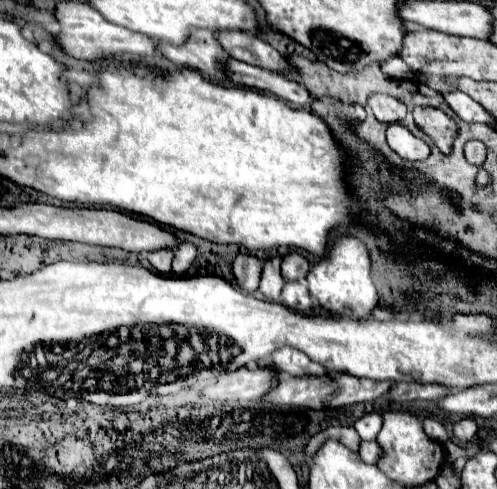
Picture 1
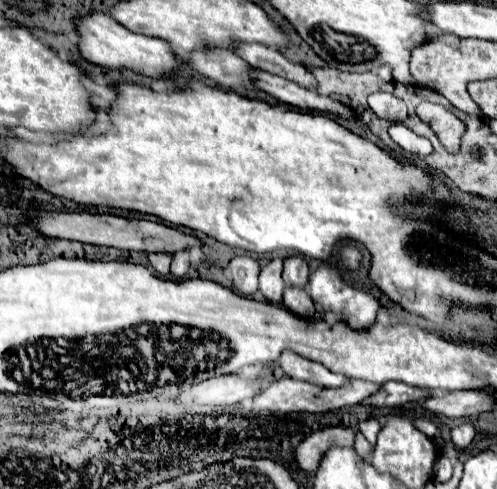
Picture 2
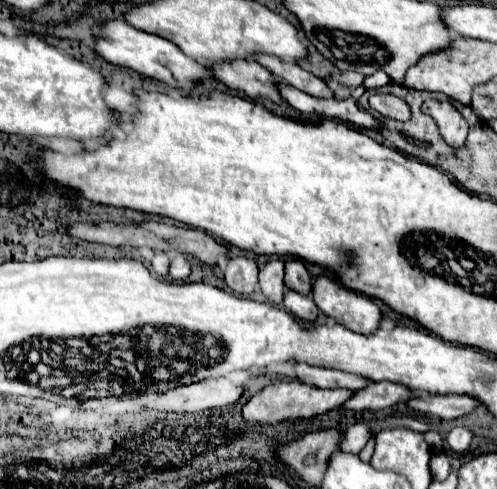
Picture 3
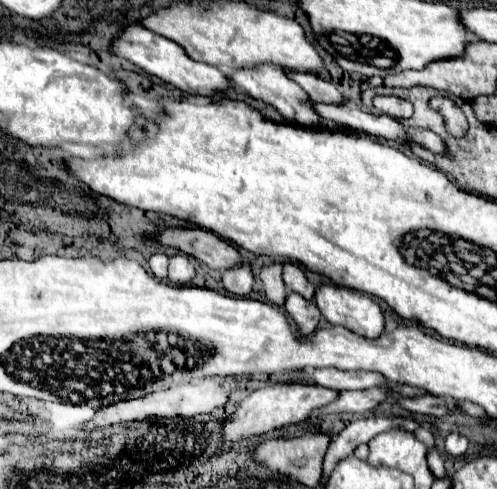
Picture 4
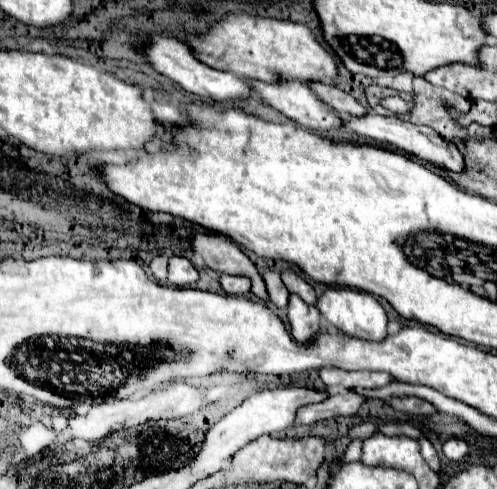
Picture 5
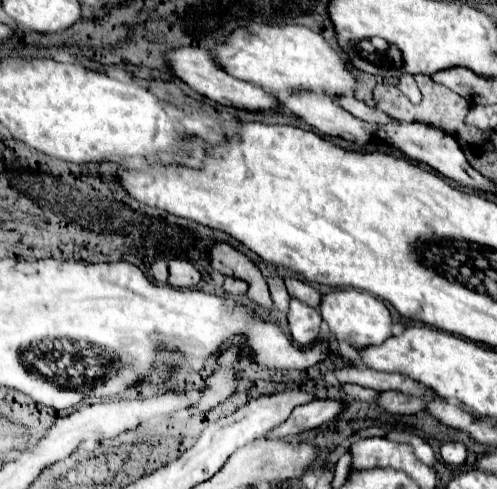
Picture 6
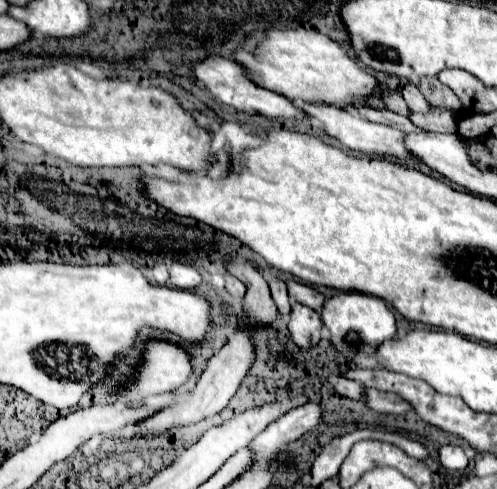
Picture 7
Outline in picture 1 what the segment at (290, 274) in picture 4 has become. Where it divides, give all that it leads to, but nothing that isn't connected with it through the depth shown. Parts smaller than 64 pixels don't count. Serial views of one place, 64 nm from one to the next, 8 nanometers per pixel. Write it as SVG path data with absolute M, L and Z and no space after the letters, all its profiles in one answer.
M292 252L282 260L282 276L284 276L284 280L304 278L308 274L308 270L310 270L310 262L298 252Z

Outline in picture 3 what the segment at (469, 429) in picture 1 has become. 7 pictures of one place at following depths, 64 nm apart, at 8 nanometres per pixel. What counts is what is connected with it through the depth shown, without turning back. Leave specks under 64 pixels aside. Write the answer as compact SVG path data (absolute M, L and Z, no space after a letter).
M456 426L450 430L448 434L448 446L456 452L456 454L462 454L468 446L470 446L470 440L472 440L472 434L464 428L464 426Z

